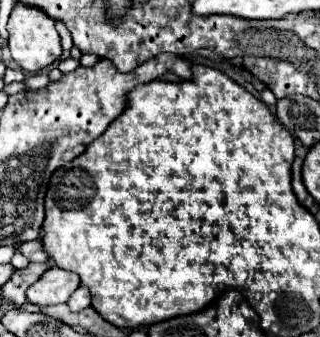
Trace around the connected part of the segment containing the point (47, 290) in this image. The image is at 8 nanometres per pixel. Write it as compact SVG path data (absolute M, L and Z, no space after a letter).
M49 268L29 290L27 302L35 306L55 306L69 300L69 296L79 288L79 276L63 268Z

